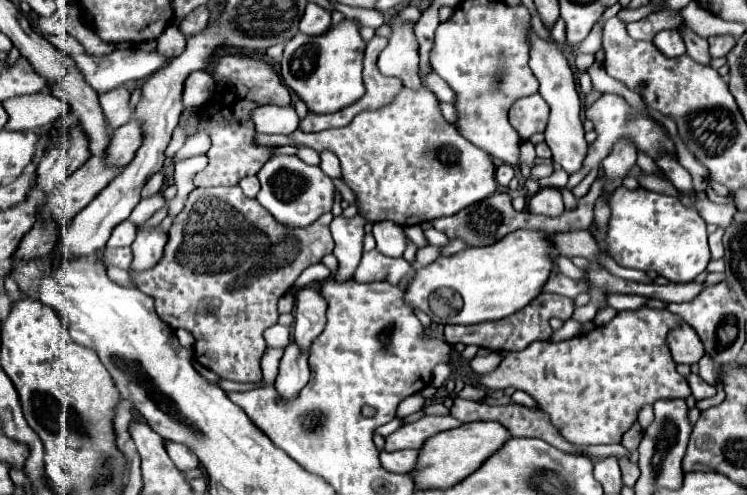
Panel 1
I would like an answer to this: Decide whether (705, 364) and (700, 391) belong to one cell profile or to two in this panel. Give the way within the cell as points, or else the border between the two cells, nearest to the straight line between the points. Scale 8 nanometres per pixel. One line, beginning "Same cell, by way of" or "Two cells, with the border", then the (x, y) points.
Two cells, with the border (699, 374), (699, 376), (701, 376), (701, 378), (703, 378), (705, 382), (710, 384), (710, 386), (715, 387)

